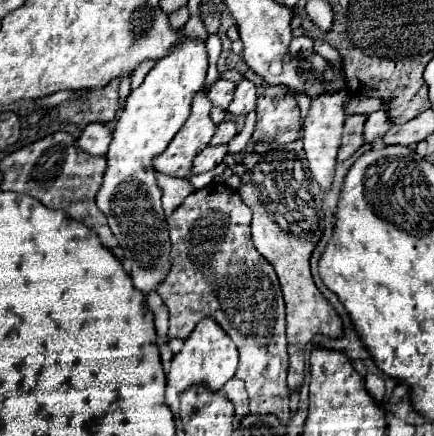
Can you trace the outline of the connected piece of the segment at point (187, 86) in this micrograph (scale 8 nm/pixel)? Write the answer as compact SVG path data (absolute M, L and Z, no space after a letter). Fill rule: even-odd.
M184 37L180 45L168 53L168 57L156 61L144 83L128 95L114 129L110 153L106 155L108 165L100 191L96 193L96 205L106 215L108 225L124 251L124 257L130 259L130 277L134 287L142 293L156 291L170 271L170 235L160 203L162 191L156 183L152 159L164 153L172 137L188 119L190 103L206 83L206 69L206 45L202 41Z

